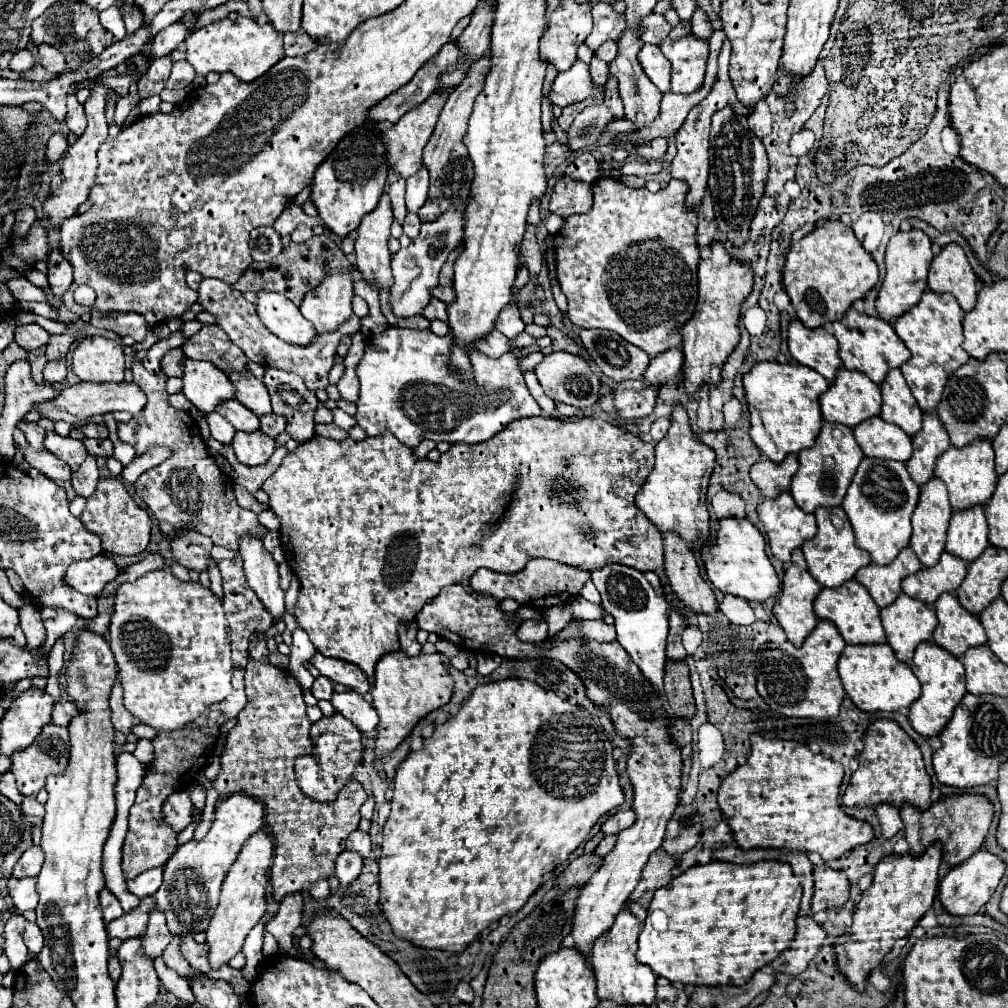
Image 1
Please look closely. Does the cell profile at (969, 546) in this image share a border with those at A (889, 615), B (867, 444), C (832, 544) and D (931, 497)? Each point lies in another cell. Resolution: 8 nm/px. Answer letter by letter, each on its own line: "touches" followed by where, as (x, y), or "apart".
A: apart
B: apart
C: apart
D: touches (947, 531)

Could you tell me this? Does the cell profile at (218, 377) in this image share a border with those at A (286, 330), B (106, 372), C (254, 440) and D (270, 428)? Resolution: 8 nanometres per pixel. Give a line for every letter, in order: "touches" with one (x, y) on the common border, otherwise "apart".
A: apart
B: apart
C: apart
D: apart

